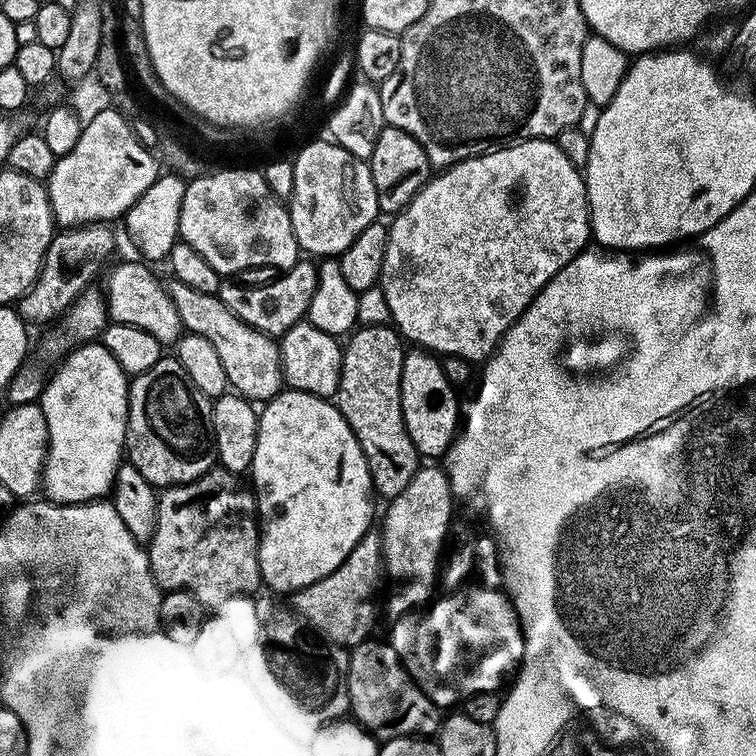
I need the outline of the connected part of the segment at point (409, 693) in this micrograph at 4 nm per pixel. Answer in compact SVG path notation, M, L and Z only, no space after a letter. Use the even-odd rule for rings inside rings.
M376 639L364 640L348 652L348 706L351 715L356 723L361 724L380 742L403 736L435 737L442 723L441 705L435 704L420 689L419 684L413 680L412 673L405 670L400 655L391 643L384 641L383 644Z

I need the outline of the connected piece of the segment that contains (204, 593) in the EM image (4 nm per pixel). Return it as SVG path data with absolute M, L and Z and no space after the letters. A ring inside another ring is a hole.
M213 470L207 472L202 478L198 478L194 482L186 482L179 484L173 488L165 488L159 493L157 502L157 526L153 532L152 540L146 545L148 553L148 561L150 562L150 570L152 577L156 579L156 584L164 592L173 592L174 590L186 590L192 594L205 606L208 610L223 609L226 602L230 602L230 598L235 596L247 596L255 593L256 587L261 587L262 577L260 574L260 559L258 558L258 550L260 549L260 530L258 527L256 498L253 489L247 483L242 482L243 479L233 472L225 470Z

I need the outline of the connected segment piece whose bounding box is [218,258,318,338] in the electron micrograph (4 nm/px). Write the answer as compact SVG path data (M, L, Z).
M307 259L297 260L294 267L277 275L280 276L277 280L272 280L261 288L255 288L252 284L221 283L219 298L234 315L254 330L273 338L284 336L286 330L290 330L290 326L301 323L307 317L310 298L314 298L314 290L318 286L317 265L311 259Z

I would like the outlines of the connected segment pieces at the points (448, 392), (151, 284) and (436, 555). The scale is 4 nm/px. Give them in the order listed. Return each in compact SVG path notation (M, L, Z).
M427 350L405 351L402 362L402 418L406 422L406 434L410 434L410 442L414 442L421 457L443 457L456 438L458 425L462 420L462 404L456 401L457 389L447 380L443 373L441 357Z
M120 264L108 276L106 299L108 315L117 324L129 324L146 330L146 334L154 334L161 346L175 345L182 335L182 325L178 318L178 310L174 310L174 302L170 298L167 287L151 272L149 265Z
M423 465L410 480L409 486L402 490L401 494L387 503L386 516L380 533L383 538L384 567L387 575L391 578L406 580L398 590L388 598L386 608L392 618L407 615L414 606L422 605L430 596L430 587L435 587L440 565L440 556L444 549L445 536L452 525L452 504L454 497L452 488L449 486L447 471L443 467Z

